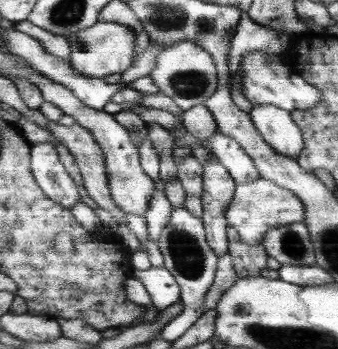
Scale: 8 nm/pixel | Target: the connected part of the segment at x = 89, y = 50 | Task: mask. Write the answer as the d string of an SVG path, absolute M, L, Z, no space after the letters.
M100 20L97 25L81 31L79 34L73 33L73 35L67 37L71 42L71 58L69 61L81 74L93 78L108 76L118 79L122 73L134 66L138 36L128 25Z

